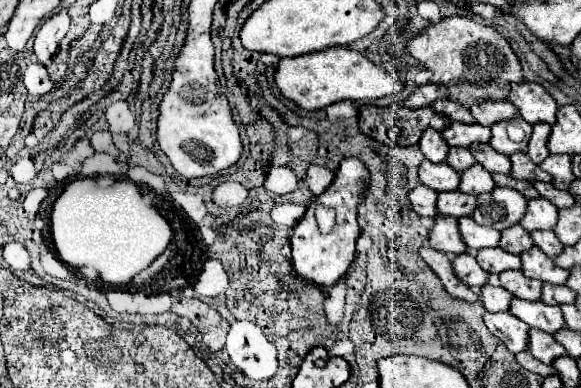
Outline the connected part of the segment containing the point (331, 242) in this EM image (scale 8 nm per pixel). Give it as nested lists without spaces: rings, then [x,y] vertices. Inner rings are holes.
[[[344,158],[340,162],[340,168],[336,170],[336,178],[330,184],[330,188],[320,196],[324,206],[332,206],[336,210],[336,224],[334,228],[322,236],[318,232],[316,220],[314,220],[314,204],[308,204],[304,218],[294,226],[290,246],[292,246],[292,274],[304,284],[314,286],[334,286],[344,274],[348,272],[348,266],[354,260],[356,252],[356,238],[360,234],[360,226],[356,222],[356,208],[362,202],[362,194],[368,186],[368,170],[358,158]]]

